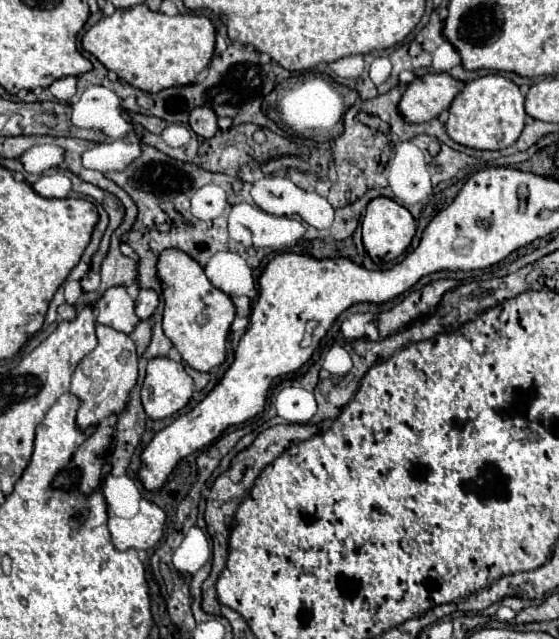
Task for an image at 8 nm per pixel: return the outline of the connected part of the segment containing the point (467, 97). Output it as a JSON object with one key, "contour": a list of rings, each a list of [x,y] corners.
{"contour":[[[485,75],[467,81],[449,107],[449,119],[445,123],[447,135],[469,149],[505,149],[517,141],[525,127],[527,115],[523,101],[525,97],[519,87],[501,75]]]}

